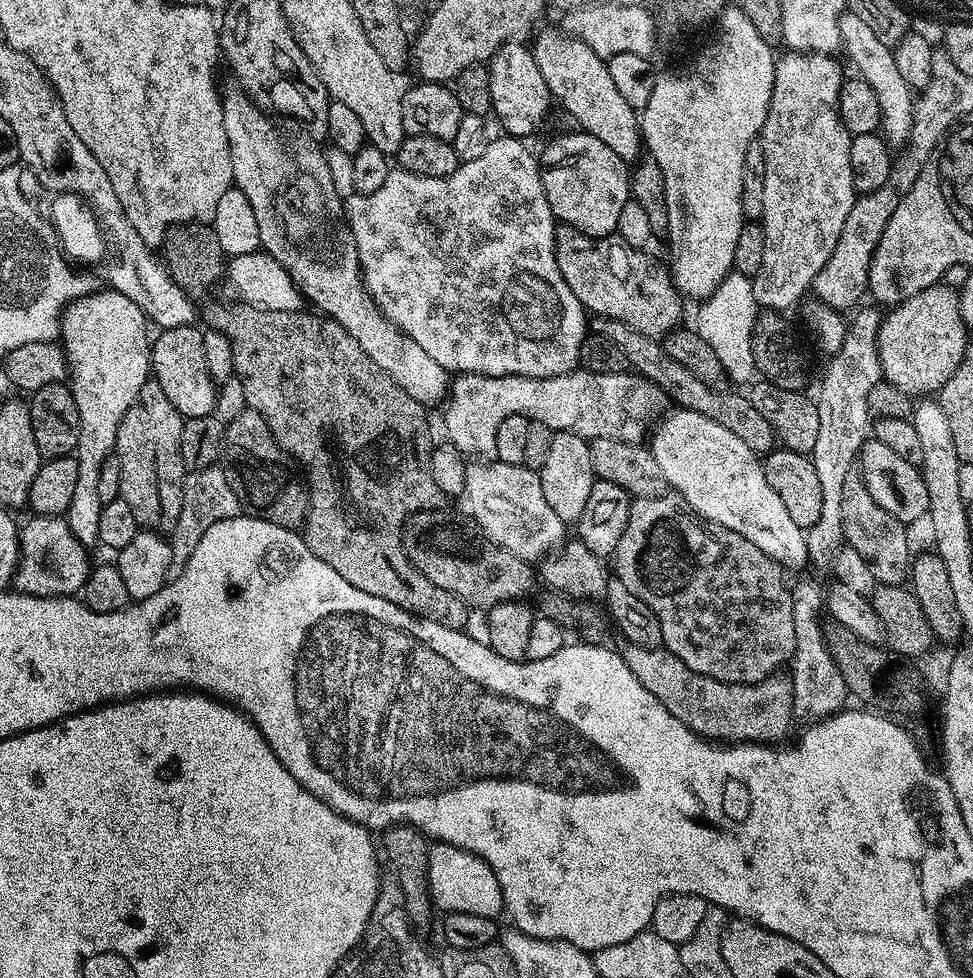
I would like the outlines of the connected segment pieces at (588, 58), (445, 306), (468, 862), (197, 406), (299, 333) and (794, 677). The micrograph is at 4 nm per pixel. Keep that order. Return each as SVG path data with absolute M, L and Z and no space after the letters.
M545 26L535 33L530 47L553 101L561 104L580 123L577 125L583 131L594 134L594 138L602 138L614 154L629 162L639 161L642 156L640 117L637 109L632 108L614 87L605 57L594 54L580 37Z
M507 134L497 135L490 142L490 147L482 153L478 158L463 161L454 174L450 174L446 179L442 178L426 178L422 174L414 174L407 172L405 168L399 166L393 167L386 182L377 192L353 192L351 196L344 200L344 219L347 220L350 230L356 235L356 245L360 251L360 273L364 276L364 285L368 287L368 293L371 294L377 306L379 306L386 318L390 318L390 322L394 322L400 327L401 332L405 332L410 338L414 338L414 342L418 342L418 346L422 346L422 350L426 350L426 354L430 354L430 358L434 358L438 362L438 366L442 366L449 374L463 374L465 372L473 372L474 374L482 374L483 376L529 376L530 378L554 378L561 376L567 372L573 371L580 364L580 351L584 345L585 336L590 332L590 320L586 315L586 310L578 302L578 298L570 290L570 286L566 284L566 278L562 276L562 270L558 268L558 258L556 257L556 230L558 221L556 215L550 210L550 202L546 202L546 190L542 186L542 178L540 177L540 161L537 153L531 152L527 148L523 139Z
M436 842L428 850L428 889L432 892L432 903L441 913L461 912L462 914L482 914L493 918L499 917L504 912L504 895L502 886L498 886L498 878L494 870L482 858L474 853L467 852L453 844Z
M187 324L165 328L159 335L150 344L150 372L162 386L166 398L170 398L170 406L174 406L174 410L178 410L178 414L185 420L213 415L216 411L218 385L206 370L201 329Z
M231 302L232 304L212 304L208 309L203 309L202 316L204 316L208 321L206 321L207 327L216 328L222 334L226 334L226 338L230 338L230 350L234 350L234 366L236 367L235 375L240 378L242 382L242 387L245 391L245 402L247 407L258 410L258 414L262 414L262 418L266 418L266 426L270 430L272 437L276 439L278 444L282 446L284 452L288 453L289 457L292 457L296 462L303 468L304 476L308 486L308 513L304 519L302 525L302 535L306 546L314 555L318 558L322 558L322 562L326 562L326 566L334 566L334 570L338 570L338 574L342 574L342 578L346 578L346 582L350 582L350 586L358 586L358 590L366 590L366 594L374 594L374 598L386 598L386 602L394 602L394 606L399 608L405 608L406 611L412 613L414 616L420 616L424 620L429 620L430 622L438 622L442 626L447 628L459 628L463 629L465 627L464 623L468 620L468 615L470 615L470 609L467 604L464 603L462 598L455 596L450 590L442 590L442 586L434 586L434 582L430 582L430 578L426 578L426 574L422 574L415 568L412 564L410 558L408 557L408 549L404 547L404 539L402 537L404 532L404 526L409 516L414 512L425 512L431 508L439 508L445 503L446 497L442 490L438 490L438 486L434 486L434 478L430 478L430 454L434 447L434 439L428 433L428 416L426 413L425 405L419 404L414 398L410 398L410 394L406 394L406 390L402 390L402 386L395 384L389 376L387 376L382 369L376 365L375 362L370 358L370 354L366 354L366 350L362 350L362 346L358 344L348 333L345 328L339 324L336 320L331 320L330 317L323 314L317 314L312 310L301 310L298 312L283 312L282 310L270 310L269 308L255 308L253 304L245 304L243 302Z
M804 580L791 589L792 609L794 610L794 642L796 652L790 661L790 679L792 681L792 715L797 721L815 722L826 720L845 707L850 700L842 670L834 662L832 652L828 649L826 628L820 625L820 612L826 608L826 592L812 580Z

